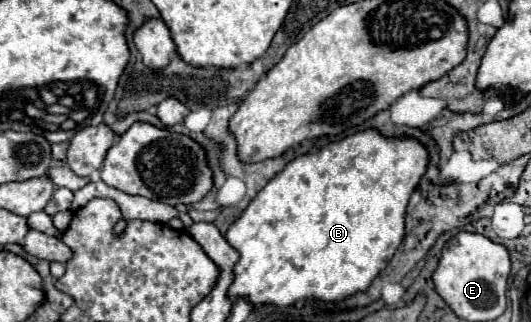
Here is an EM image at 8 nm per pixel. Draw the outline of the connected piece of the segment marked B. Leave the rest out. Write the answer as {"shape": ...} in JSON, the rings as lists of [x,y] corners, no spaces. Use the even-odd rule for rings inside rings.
{"shape":[[[365,129],[361,133],[353,133],[341,141],[333,141],[327,143],[325,147],[321,147],[315,153],[305,153],[295,157],[291,163],[285,165],[285,169],[281,173],[277,173],[259,193],[257,197],[247,205],[247,209],[241,213],[241,217],[229,227],[225,239],[229,241],[231,247],[235,247],[239,251],[239,261],[233,269],[235,279],[229,287],[229,297],[237,299],[237,297],[245,297],[249,299],[253,305],[263,305],[263,303],[273,303],[273,305],[293,305],[301,299],[321,299],[321,301],[341,301],[357,291],[365,291],[369,287],[369,283],[387,267],[387,263],[391,261],[391,257],[395,255],[399,243],[405,237],[405,209],[407,203],[411,199],[411,193],[415,191],[415,187],[419,185],[421,177],[427,171],[427,163],[429,163],[429,151],[427,147],[415,139],[415,137],[387,137],[377,129]]]}

